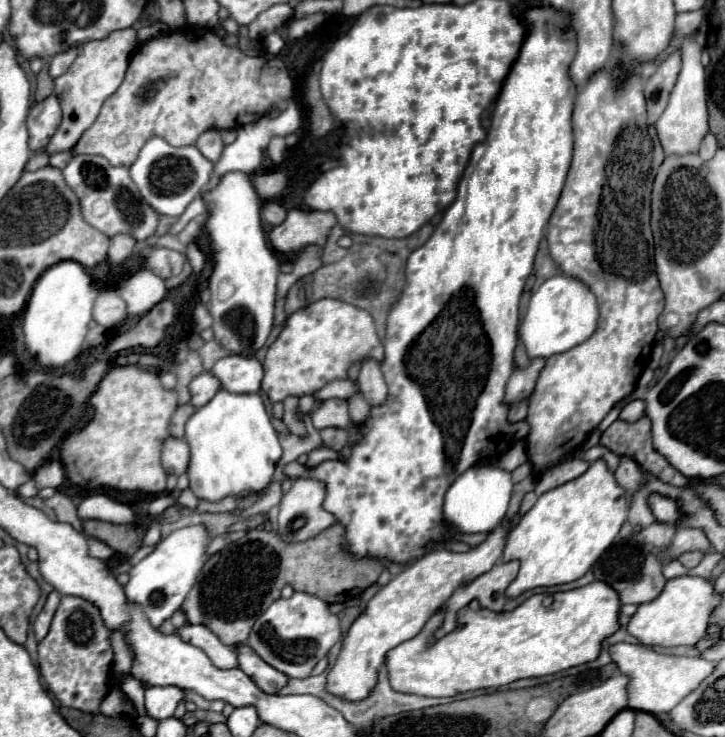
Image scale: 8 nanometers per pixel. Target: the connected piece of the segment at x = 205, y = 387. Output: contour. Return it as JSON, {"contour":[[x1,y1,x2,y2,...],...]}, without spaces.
{"contour":[[201,373,193,379,193,383,189,385,189,393,191,393,191,403,195,407,203,407,205,403,209,403,213,399,213,395,221,389,221,383,209,375,209,373]]}

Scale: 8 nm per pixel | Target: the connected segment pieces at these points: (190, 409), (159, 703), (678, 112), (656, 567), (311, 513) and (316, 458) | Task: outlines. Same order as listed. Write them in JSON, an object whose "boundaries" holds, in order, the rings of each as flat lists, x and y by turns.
{"boundaries":[[[191,403,177,407,177,411,175,411,173,419,171,419,171,435,173,435,173,437,179,437,179,439,183,437,185,423,187,423,187,419,189,419,193,413,195,413,195,407,193,407]],[[147,687,145,713,157,721,173,717,175,707,181,699,183,699,183,691,179,687]],[[693,35,685,37,681,43,681,75,677,75,677,83,669,95,667,109,655,123,659,141,663,145,663,151,667,155,677,153,695,153,699,151,699,143,709,131,707,125,707,85,705,85,705,69,701,65,701,53,703,47,695,41]],[[617,541,617,543,613,543,601,555,601,559,593,565,595,579,605,581,609,587,613,587,619,593,621,603,635,603,635,605,653,601,661,593,661,589,663,589,663,585,667,581,663,577,661,569,663,569,663,565,657,559,657,555,647,553,645,547,637,545,635,541]],[[303,477,303,479,293,481,291,491,281,499,281,505,279,505,281,511,279,511,279,519,277,519,277,533,283,537,283,541,287,541,287,543,305,541,309,537,319,535,321,531,325,531,333,523,337,523,337,517,323,509,325,493,327,493,327,487,319,479,305,479]],[[321,447,321,449,315,449,315,451,309,453,305,467,313,469,313,467,317,467,319,463,329,461,329,459,339,459,339,453,337,453,337,451,331,451,331,449,327,449,327,447]]]}

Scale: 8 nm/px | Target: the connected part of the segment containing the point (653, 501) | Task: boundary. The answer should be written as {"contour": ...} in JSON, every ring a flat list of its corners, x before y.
{"contour":[[651,495,649,505,651,505,657,521,673,523,673,521,677,521,681,517,675,499,667,499,667,497,661,497,661,495]]}

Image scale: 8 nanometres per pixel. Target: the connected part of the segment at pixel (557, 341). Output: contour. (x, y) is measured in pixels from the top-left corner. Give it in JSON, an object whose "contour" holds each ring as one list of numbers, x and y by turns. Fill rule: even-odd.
{"contour":[[559,273,547,279,533,295,527,307,527,315,521,325,521,341,527,347,527,355,535,357,551,357,557,353,565,353,577,345,581,345,593,331,599,321,599,303,593,291,581,283,581,279]]}

